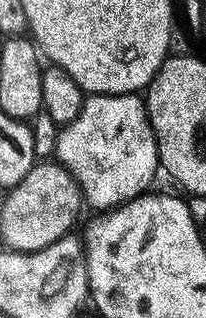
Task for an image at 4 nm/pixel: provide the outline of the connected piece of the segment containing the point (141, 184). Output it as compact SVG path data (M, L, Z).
M140 94L132 95L89 95L84 105L79 109L79 117L75 117L75 121L64 124L57 133L57 149L55 152L56 162L66 167L73 175L73 180L81 187L81 193L86 204L89 203L93 207L101 207L97 209L112 209L120 207L122 203L128 203L130 199L136 199L138 195L146 194L150 190L149 187L153 183L153 178L159 175L159 164L157 161L157 142L153 136L153 130L149 124L149 114L145 109L144 98Z

